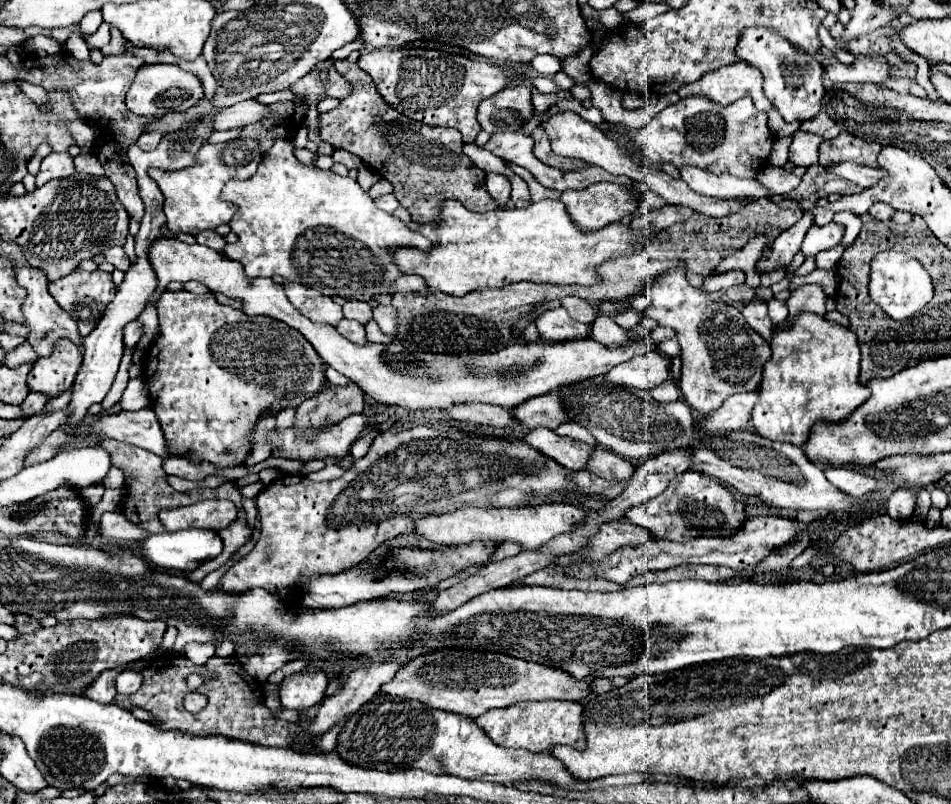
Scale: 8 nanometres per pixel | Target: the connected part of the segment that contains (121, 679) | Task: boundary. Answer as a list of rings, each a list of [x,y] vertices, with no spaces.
[[[122,671],[118,677],[116,677],[116,689],[118,693],[136,693],[142,685],[142,675],[136,673],[136,671]]]

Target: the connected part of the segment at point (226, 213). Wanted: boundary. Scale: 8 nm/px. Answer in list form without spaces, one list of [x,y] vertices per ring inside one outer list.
[[[234,139],[228,143],[208,143],[198,151],[196,165],[182,169],[182,171],[158,171],[150,169],[150,177],[158,183],[162,195],[166,197],[164,203],[164,213],[168,217],[168,229],[172,233],[198,233],[206,229],[216,229],[222,223],[228,223],[236,211],[236,207],[228,201],[220,199],[222,187],[230,179],[250,179],[260,161],[262,161],[262,151],[256,139]]]

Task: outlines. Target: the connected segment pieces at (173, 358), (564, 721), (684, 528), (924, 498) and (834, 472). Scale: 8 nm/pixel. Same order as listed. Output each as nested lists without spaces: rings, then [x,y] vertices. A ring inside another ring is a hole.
[[[166,291],[158,299],[156,309],[158,309],[158,319],[160,319],[160,335],[154,341],[154,349],[158,351],[158,359],[148,359],[148,363],[146,363],[146,373],[148,373],[146,375],[146,383],[148,383],[150,399],[152,399],[150,407],[156,413],[156,417],[160,419],[160,427],[164,429],[164,437],[168,441],[168,449],[172,449],[172,457],[184,457],[184,459],[188,459],[192,463],[204,463],[204,461],[208,461],[216,469],[244,465],[244,461],[252,453],[250,433],[256,427],[258,417],[262,417],[266,413],[274,413],[276,415],[282,409],[286,409],[288,405],[290,407],[298,407],[304,399],[314,397],[316,393],[320,393],[320,389],[324,389],[324,385],[328,383],[326,375],[324,375],[326,363],[320,359],[320,355],[316,353],[316,349],[296,329],[288,327],[282,321],[276,321],[272,317],[248,317],[240,309],[232,309],[232,307],[220,305],[212,297],[212,293],[208,293],[208,295],[194,295],[194,293],[188,293],[188,291],[174,291],[174,293]]]
[[[532,701],[532,703],[518,703],[504,709],[492,709],[480,715],[476,721],[478,721],[478,727],[496,745],[528,749],[532,753],[548,753],[556,745],[586,749],[582,711],[584,707],[576,701]]]
[[[690,469],[680,473],[680,477],[674,477],[662,495],[630,509],[624,517],[630,523],[648,529],[652,535],[670,541],[686,539],[688,531],[696,535],[730,535],[746,521],[744,505],[734,501],[732,493],[722,483]]]
[[[926,489],[918,491],[916,508],[912,516],[915,517],[915,519],[918,519],[918,521],[924,522],[930,508],[932,507],[931,497],[929,495],[930,492]]]
[[[828,467],[824,475],[832,485],[836,485],[836,489],[848,493],[850,497],[864,497],[866,493],[876,489],[876,481],[872,477],[866,477],[854,469]]]

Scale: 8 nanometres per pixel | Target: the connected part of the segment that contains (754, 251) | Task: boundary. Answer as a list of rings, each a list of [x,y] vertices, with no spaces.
[[[756,235],[754,239],[750,239],[742,249],[738,249],[736,253],[724,257],[720,261],[720,265],[716,267],[716,273],[726,273],[732,269],[742,269],[746,271],[746,285],[752,288],[761,286],[760,276],[755,272],[756,261],[762,257],[762,253],[770,247],[770,243],[766,241],[764,235]]]

